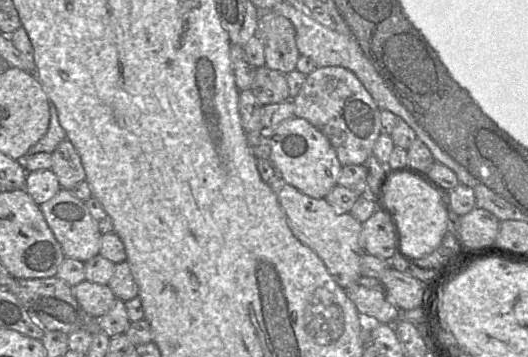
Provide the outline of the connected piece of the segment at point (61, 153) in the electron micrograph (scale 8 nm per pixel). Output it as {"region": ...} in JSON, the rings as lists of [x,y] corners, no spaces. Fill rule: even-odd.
{"region":[[[69,139],[61,141],[51,153],[51,170],[56,175],[61,188],[70,190],[85,181],[85,171],[81,159]]]}

